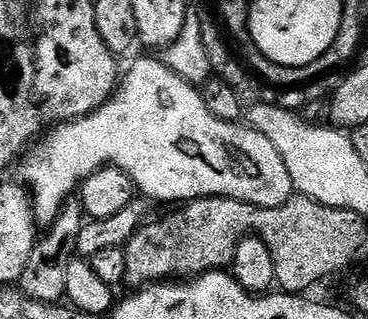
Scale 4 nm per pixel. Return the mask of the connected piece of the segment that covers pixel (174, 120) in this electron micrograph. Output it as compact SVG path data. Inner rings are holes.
M162 59L137 61L128 72L126 69L115 95L96 112L50 129L34 148L35 152L28 151L22 157L21 180L29 189L36 221L43 226L57 219L64 204L74 197L71 196L74 192L76 195L84 180L108 166L129 174L136 189L151 200L190 202L209 196L227 196L259 208L282 208L295 192L289 170L285 170L285 162L281 154L277 154L277 146L273 146L263 132L246 123L219 120L203 101L202 91L173 74Z

